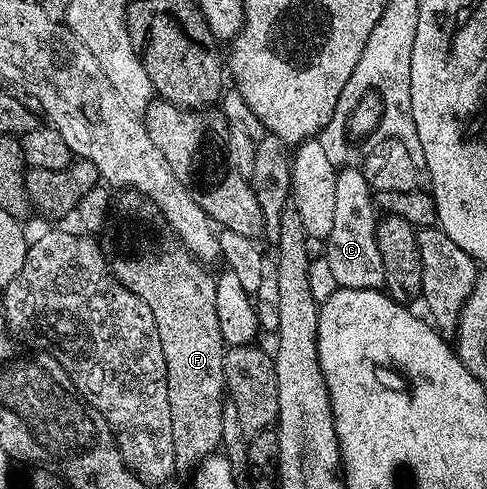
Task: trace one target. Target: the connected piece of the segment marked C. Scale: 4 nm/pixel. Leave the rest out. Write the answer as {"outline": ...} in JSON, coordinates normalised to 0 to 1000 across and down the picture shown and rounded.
{"outline":[[[713,335],[690,354],[688,438],[684,474],[667,491],[667,526],[696,589],[776,593],[793,579],[791,540],[782,540],[782,507],[774,507],[770,458],[774,423],[766,391],[735,337]]]}

